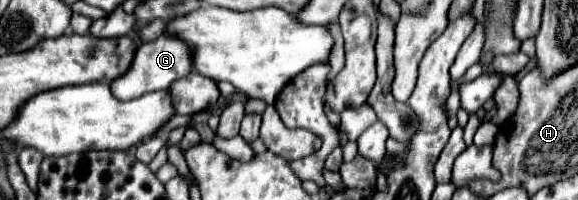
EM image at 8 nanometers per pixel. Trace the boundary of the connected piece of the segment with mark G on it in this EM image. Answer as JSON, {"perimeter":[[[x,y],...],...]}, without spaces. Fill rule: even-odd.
{"perimeter":[[[164,32],[160,34],[156,40],[152,42],[142,42],[132,66],[128,68],[126,74],[122,74],[120,78],[116,78],[110,88],[114,92],[116,98],[120,100],[130,100],[130,98],[138,98],[142,94],[148,92],[156,92],[156,90],[168,90],[172,86],[172,82],[176,82],[182,76],[188,76],[194,70],[194,62],[192,62],[192,46],[188,42],[182,42],[178,36]]]}

